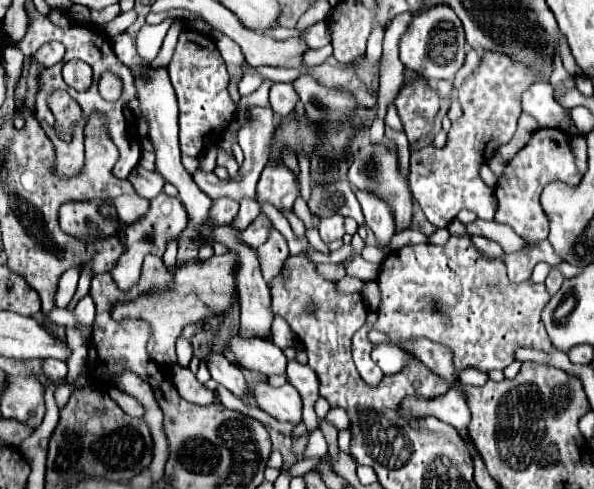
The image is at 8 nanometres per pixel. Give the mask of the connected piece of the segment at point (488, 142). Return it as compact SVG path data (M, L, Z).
M483 53L479 69L465 79L465 85L461 87L459 93L459 103L463 107L463 117L457 119L449 131L447 143L443 149L421 149L421 153L411 155L411 175L409 175L409 189L413 197L419 201L425 217L435 225L435 227L447 227L455 215L461 209L469 209L477 213L479 219L493 219L497 211L497 199L491 187L487 187L481 177L479 177L479 167L487 161L489 155L497 151L499 145L507 143L515 129L517 129L517 119L521 115L521 93L533 83L533 73L525 69L523 65L517 65L509 61L507 57L495 55L495 53Z

